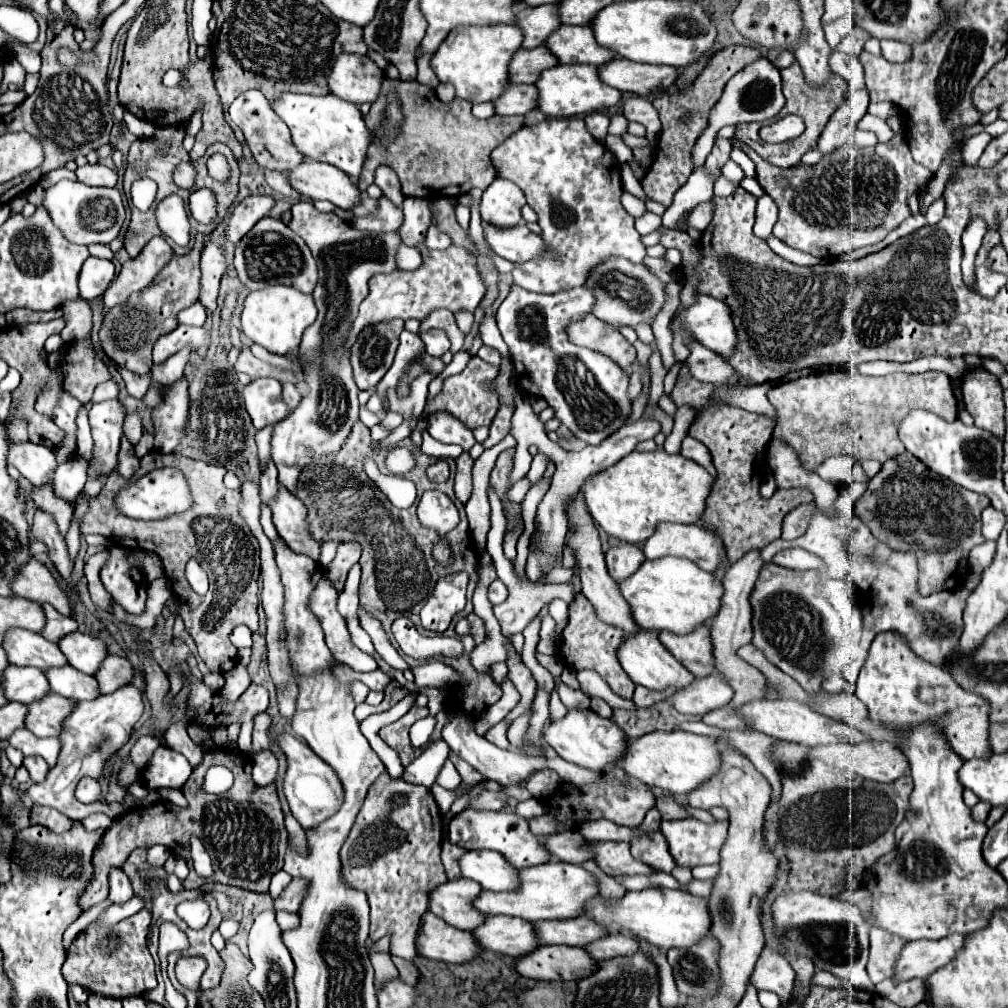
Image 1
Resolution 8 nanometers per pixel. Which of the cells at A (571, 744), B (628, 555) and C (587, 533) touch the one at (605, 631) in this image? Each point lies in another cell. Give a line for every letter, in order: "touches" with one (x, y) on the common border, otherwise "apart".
A: apart
B: apart
C: touches (598, 615)

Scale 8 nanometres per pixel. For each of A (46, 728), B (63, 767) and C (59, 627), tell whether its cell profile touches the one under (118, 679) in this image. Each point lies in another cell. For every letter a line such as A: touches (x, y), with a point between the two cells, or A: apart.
A: apart
B: touches (116, 689)
C: apart

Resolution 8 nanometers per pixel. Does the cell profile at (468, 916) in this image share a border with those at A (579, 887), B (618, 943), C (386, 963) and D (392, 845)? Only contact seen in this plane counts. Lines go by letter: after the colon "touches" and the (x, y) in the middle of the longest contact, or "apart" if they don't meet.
A: touches (473, 904)
B: apart
C: apart
D: touches (429, 891)

